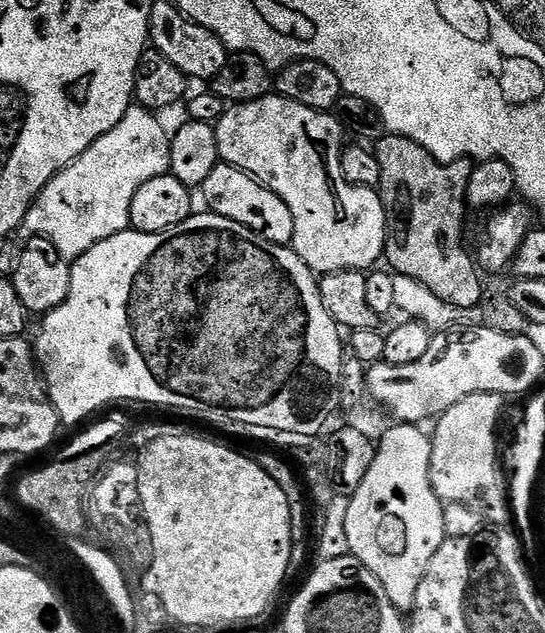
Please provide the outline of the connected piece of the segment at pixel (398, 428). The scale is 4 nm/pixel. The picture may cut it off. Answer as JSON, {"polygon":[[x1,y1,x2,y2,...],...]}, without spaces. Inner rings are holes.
{"polygon":[[394,424,391,427,382,439,377,439,368,476,364,476,360,488,349,495,346,531,350,554,358,558,360,564,364,564,364,568,380,580,380,584,384,584,384,592,388,592,388,600,392,600,394,607,408,612,414,607,416,588,420,588,420,580,424,580,424,572,428,572,432,556,436,556,440,544,447,539,442,511,444,503,436,496,430,479,431,435,414,424]]}

